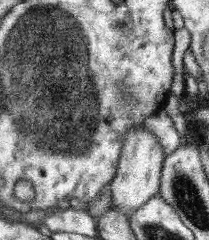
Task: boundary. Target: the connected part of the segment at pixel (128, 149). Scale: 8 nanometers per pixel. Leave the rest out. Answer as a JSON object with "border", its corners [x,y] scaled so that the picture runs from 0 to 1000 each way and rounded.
{"border":[[[684,521],[627,529],[598,554],[598,604],[579,613],[569,646],[569,688],[550,704],[550,729],[522,763],[522,804],[531,804],[531,871],[569,879],[589,904],[627,904],[675,854],[751,821],[761,804],[761,754],[770,754],[770,688],[780,688],[780,621],[751,596],[751,571],[703,546]]]}

